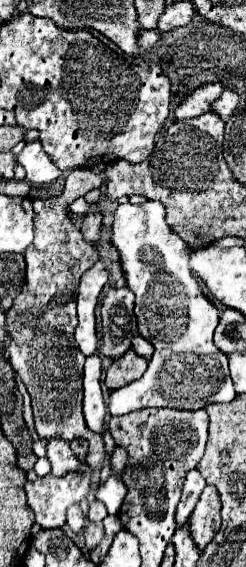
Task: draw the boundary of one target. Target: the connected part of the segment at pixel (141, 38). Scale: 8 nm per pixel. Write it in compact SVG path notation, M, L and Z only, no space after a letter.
M140 29L140 33L138 33L138 45L140 47L144 47L144 49L150 49L150 47L154 47L156 45L156 41L158 41L158 31L148 31L148 29Z

